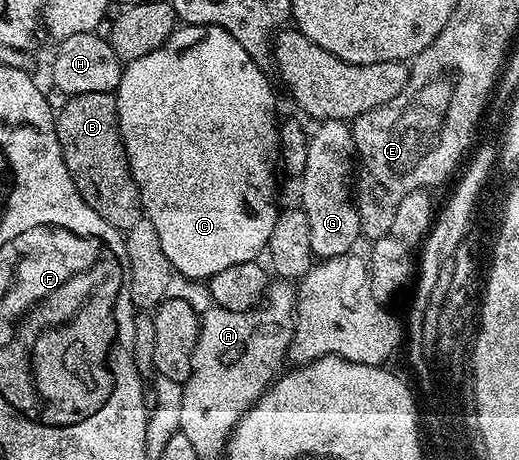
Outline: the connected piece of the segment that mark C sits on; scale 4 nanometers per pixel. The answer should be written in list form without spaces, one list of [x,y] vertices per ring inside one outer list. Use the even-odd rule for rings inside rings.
[[[183,24],[183,25],[182,25],[182,26],[179,26],[179,27],[176,27],[176,29],[175,29],[175,33],[174,33],[174,34],[173,34],[173,35],[171,35],[171,36],[170,36],[170,37],[169,37],[169,39],[167,39],[167,40],[166,40],[166,41],[165,41],[165,42],[164,42],[164,43],[163,43],[163,44],[162,44],[162,45],[161,45],[161,46],[157,46],[157,50],[153,50],[153,54],[145,54],[145,58],[137,58],[137,59],[136,59],[136,60],[133,60],[133,61],[130,61],[130,63],[128,63],[128,64],[127,64],[127,65],[126,65],[126,67],[124,67],[124,70],[123,70],[123,73],[122,73],[122,74],[121,74],[121,82],[120,82],[120,83],[119,83],[119,86],[118,86],[118,88],[116,88],[116,89],[115,89],[115,91],[114,91],[114,93],[113,93],[113,95],[114,95],[114,98],[115,98],[115,101],[116,101],[116,102],[117,102],[117,118],[118,118],[118,119],[119,119],[119,129],[120,129],[120,130],[121,130],[121,138],[122,138],[122,139],[123,139],[123,145],[124,145],[124,146],[125,146],[125,154],[126,154],[126,155],[127,155],[127,157],[128,157],[128,158],[129,158],[129,166],[130,166],[130,167],[131,167],[131,173],[132,173],[132,174],[133,174],[133,178],[134,178],[134,179],[135,179],[135,181],[136,181],[136,182],[137,182],[137,186],[138,186],[138,187],[139,187],[139,193],[140,193],[140,194],[141,194],[141,202],[142,202],[142,203],[143,203],[143,214],[144,214],[144,217],[145,217],[145,218],[146,218],[146,220],[148,220],[148,222],[150,222],[150,223],[151,223],[151,225],[152,225],[152,226],[153,226],[153,230],[157,230],[157,238],[161,238],[161,250],[165,250],[165,258],[169,258],[169,262],[170,262],[170,263],[171,263],[171,266],[172,266],[172,269],[174,269],[174,271],[175,271],[175,272],[176,272],[176,273],[179,273],[179,274],[181,274],[181,275],[183,275],[183,276],[184,276],[184,277],[185,277],[185,278],[187,278],[187,279],[191,279],[191,280],[195,280],[195,281],[202,281],[202,282],[207,282],[207,281],[210,281],[210,278],[211,278],[211,276],[212,276],[212,275],[213,275],[213,274],[219,274],[219,273],[220,273],[220,272],[221,272],[221,270],[225,270],[225,269],[226,269],[226,267],[228,267],[228,266],[237,266],[237,265],[238,265],[238,264],[240,264],[240,263],[241,263],[241,262],[249,262],[249,261],[250,261],[250,260],[255,260],[255,259],[256,259],[256,257],[258,257],[258,255],[257,255],[257,254],[258,254],[258,252],[259,252],[259,255],[260,255],[260,253],[262,253],[262,252],[263,252],[263,251],[264,251],[264,249],[266,249],[266,246],[267,246],[267,243],[268,243],[268,242],[269,242],[269,234],[273,234],[273,222],[274,222],[274,221],[275,221],[275,218],[276,218],[276,215],[277,215],[277,207],[276,207],[276,208],[275,208],[275,168],[276,168],[276,172],[277,172],[277,165],[278,165],[278,164],[279,164],[279,129],[278,129],[278,127],[277,127],[277,119],[276,119],[276,120],[275,120],[275,92],[274,92],[274,90],[273,90],[273,89],[271,89],[271,84],[270,84],[270,82],[269,82],[269,81],[267,81],[267,75],[268,75],[268,73],[267,73],[267,72],[266,72],[266,71],[264,71],[264,69],[261,69],[261,68],[259,68],[259,67],[258,67],[258,66],[257,66],[257,62],[253,62],[253,58],[249,58],[249,54],[245,54],[245,50],[244,50],[244,48],[243,48],[243,47],[241,47],[241,42],[237,42],[237,38],[233,38],[233,34],[229,34],[229,33],[228,33],[228,32],[226,32],[226,31],[225,31],[225,30],[221,30],[221,26],[213,26],[213,25],[212,25],[212,24]]]

